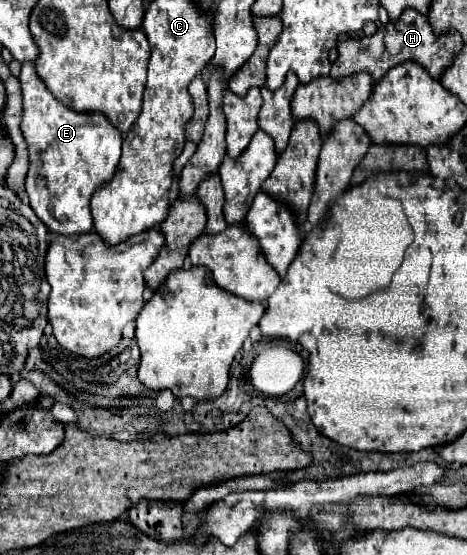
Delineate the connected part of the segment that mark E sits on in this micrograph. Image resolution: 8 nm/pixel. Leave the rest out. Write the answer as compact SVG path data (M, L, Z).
M23 63L19 73L21 89L23 89L23 119L21 119L21 131L25 141L29 143L29 175L27 175L27 199L37 217L59 235L81 235L89 233L93 229L89 201L93 191L107 183L111 175L117 169L119 157L121 157L121 133L109 123L109 119L103 113L77 113L65 107L61 101L57 101L41 77L35 73L33 63Z

